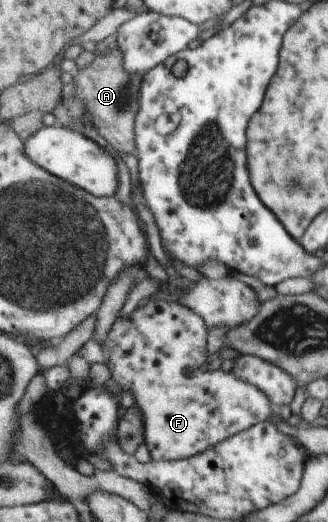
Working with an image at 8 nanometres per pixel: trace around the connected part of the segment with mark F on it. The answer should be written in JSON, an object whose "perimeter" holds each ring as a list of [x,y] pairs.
{"perimeter":[[[149,300],[141,303],[124,318],[118,318],[108,330],[102,346],[106,350],[106,366],[118,388],[132,396],[144,422],[144,443],[150,460],[171,461],[193,457],[206,448],[241,433],[270,416],[269,397],[257,386],[242,382],[232,372],[208,370],[204,348],[204,320],[176,301]]]}

